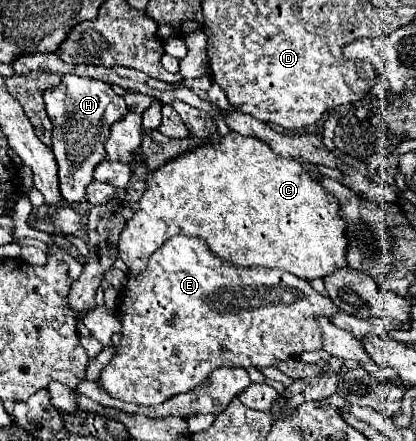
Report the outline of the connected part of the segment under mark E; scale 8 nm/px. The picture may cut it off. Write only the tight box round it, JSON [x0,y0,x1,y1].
[98,235,340,405]

